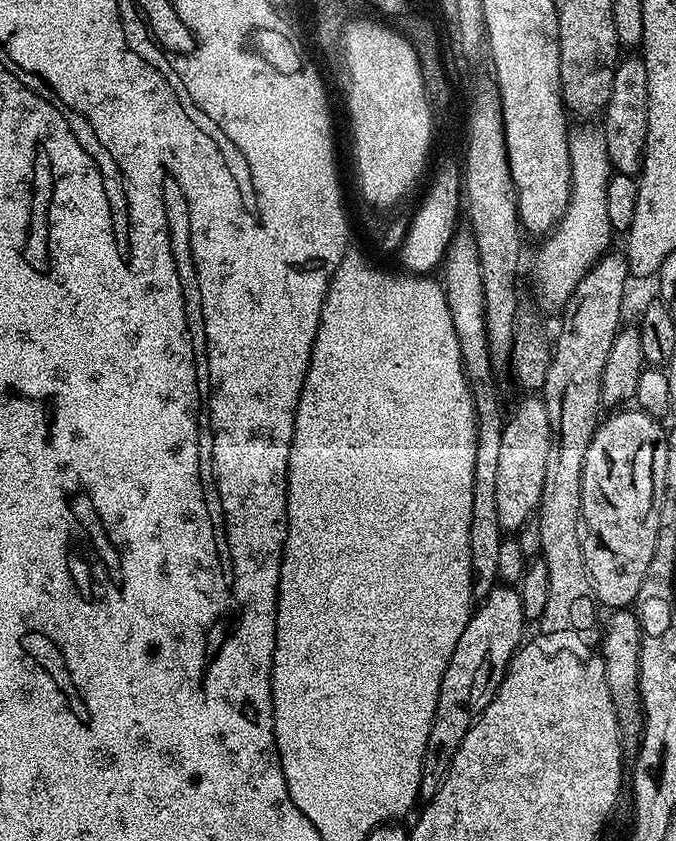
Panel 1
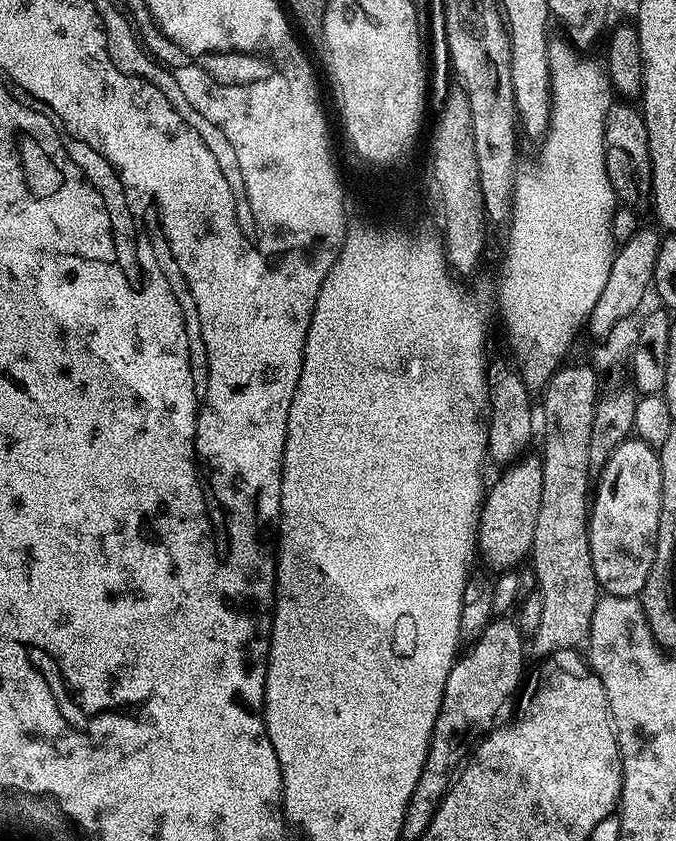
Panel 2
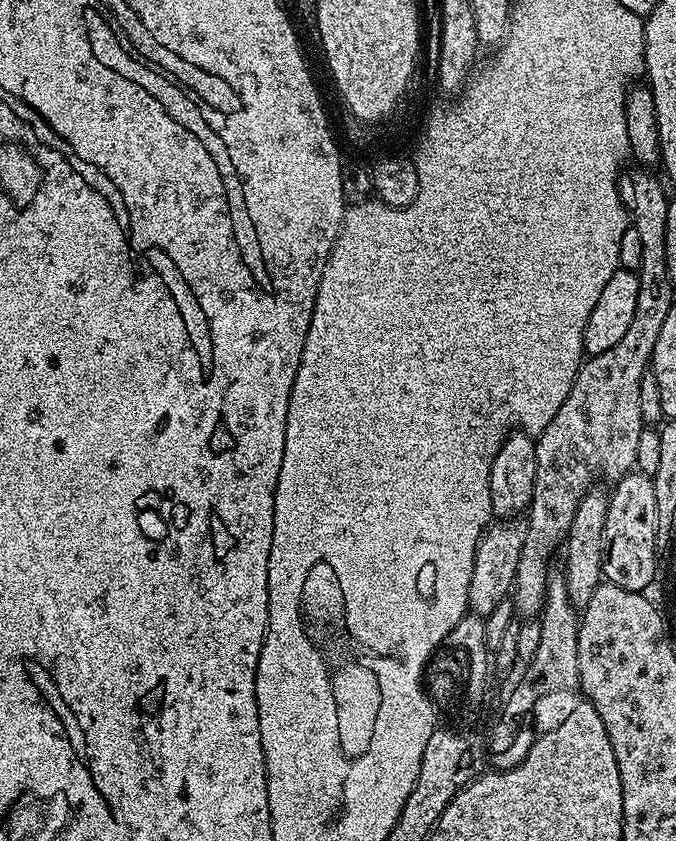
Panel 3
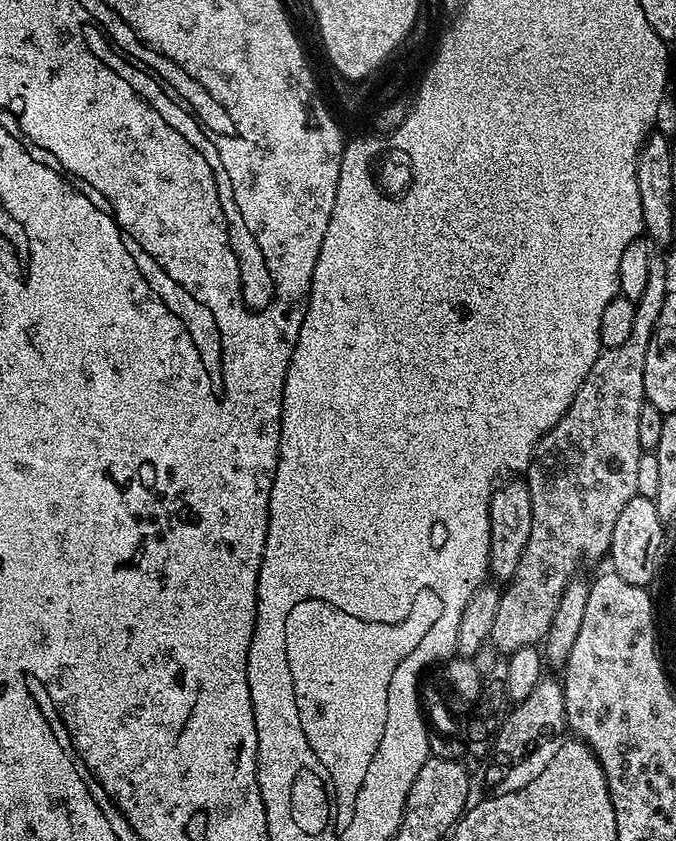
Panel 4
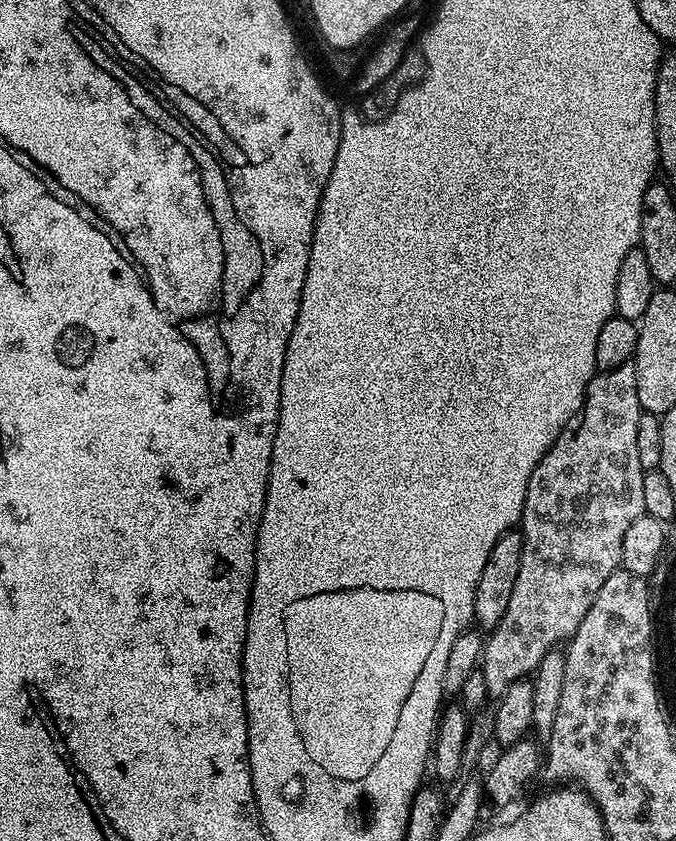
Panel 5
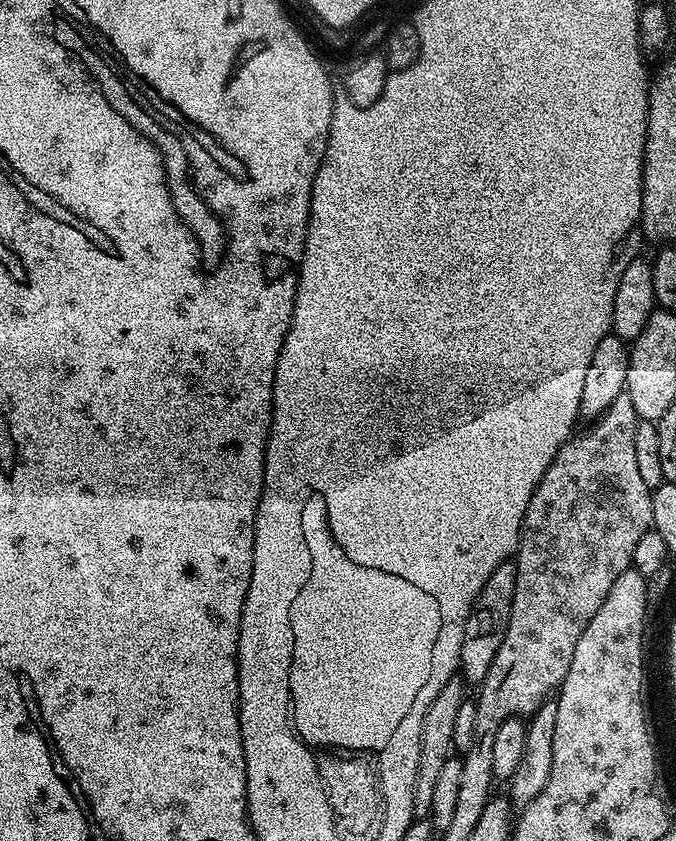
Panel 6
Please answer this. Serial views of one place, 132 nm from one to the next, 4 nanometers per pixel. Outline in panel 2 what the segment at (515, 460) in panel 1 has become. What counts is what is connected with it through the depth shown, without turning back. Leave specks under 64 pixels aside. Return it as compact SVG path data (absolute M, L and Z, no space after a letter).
M521 459L511 465L496 480L496 485L487 489L480 509L480 528L476 531L479 555L497 573L515 569L515 564L525 563L534 542L534 526L538 526L538 506L542 506L543 459Z

